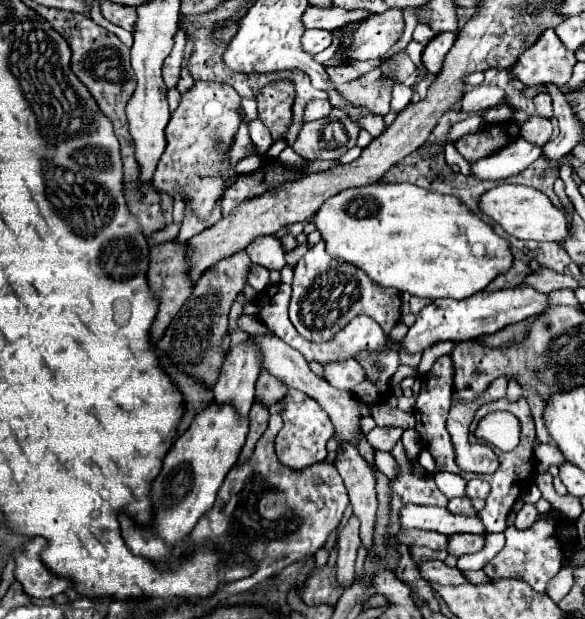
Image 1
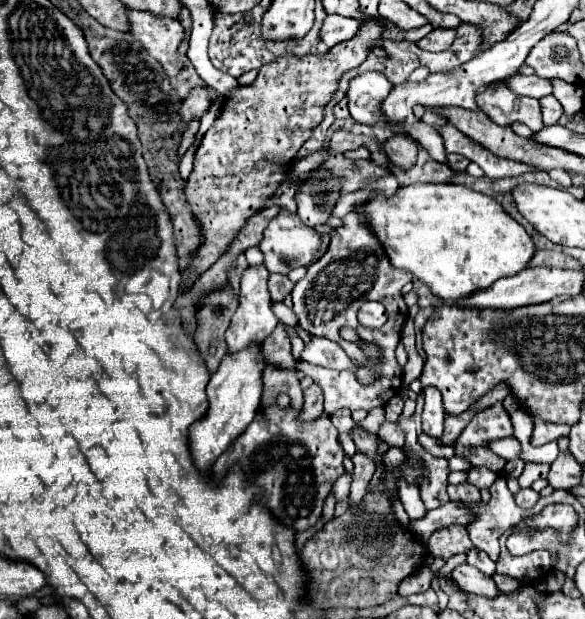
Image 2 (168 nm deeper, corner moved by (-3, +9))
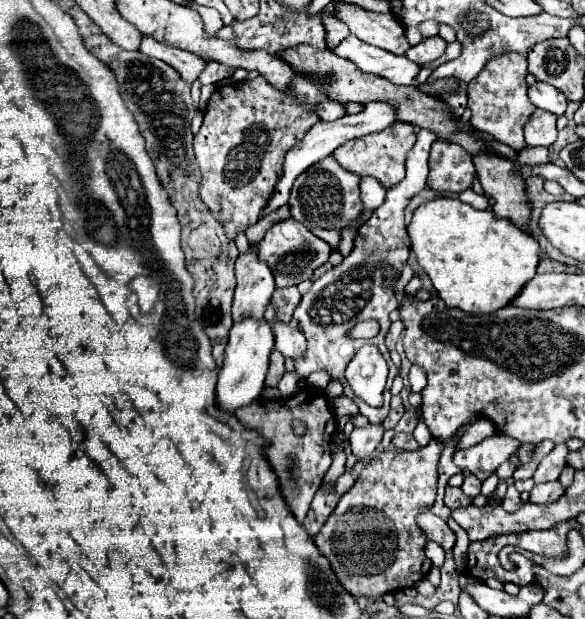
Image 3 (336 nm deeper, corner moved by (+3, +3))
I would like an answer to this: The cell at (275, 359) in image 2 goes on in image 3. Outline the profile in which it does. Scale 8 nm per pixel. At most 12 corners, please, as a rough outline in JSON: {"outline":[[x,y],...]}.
{"outline":[[296,286],[274,290],[272,304],[290,322],[302,294]]}

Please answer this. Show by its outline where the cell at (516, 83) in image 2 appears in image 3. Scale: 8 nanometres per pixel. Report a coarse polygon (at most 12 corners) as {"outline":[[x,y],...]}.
{"outline":[[546,82],[532,84],[528,98],[556,116],[566,112],[566,96]]}

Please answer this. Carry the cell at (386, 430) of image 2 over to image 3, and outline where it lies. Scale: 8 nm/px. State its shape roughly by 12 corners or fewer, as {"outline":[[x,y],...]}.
{"outline":[[396,434],[400,450],[420,450],[412,434]]}

